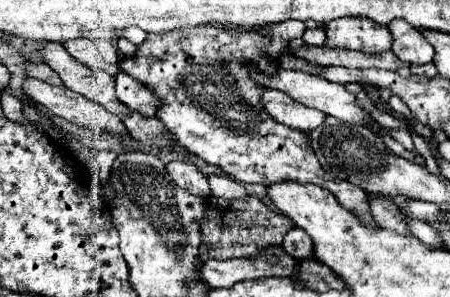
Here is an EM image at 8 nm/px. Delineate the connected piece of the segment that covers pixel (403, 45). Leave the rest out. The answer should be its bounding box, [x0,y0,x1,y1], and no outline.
[388,19,434,65]

